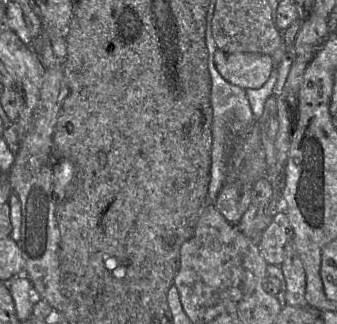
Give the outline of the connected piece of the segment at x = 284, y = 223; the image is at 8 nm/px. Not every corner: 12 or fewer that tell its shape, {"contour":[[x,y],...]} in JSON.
{"contour":[[278,210],[257,246],[268,264],[281,266],[293,229]]}

